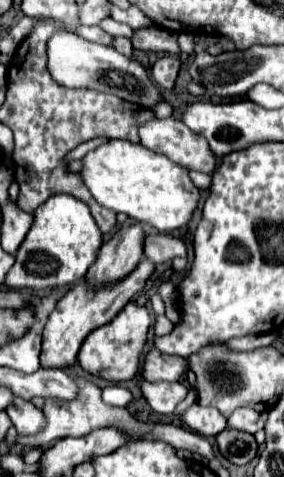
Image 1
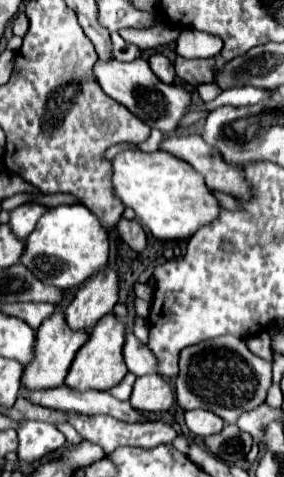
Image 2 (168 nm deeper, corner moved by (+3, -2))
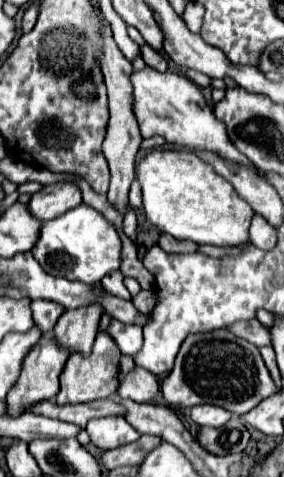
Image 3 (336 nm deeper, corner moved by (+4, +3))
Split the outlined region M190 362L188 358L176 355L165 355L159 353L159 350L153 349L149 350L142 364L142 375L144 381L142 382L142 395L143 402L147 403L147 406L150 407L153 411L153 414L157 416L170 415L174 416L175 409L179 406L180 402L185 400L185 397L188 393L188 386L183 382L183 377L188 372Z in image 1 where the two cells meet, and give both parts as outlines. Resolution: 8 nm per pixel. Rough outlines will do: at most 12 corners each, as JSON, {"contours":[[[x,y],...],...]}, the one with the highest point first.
{"contours":[[[149,350],[142,364],[144,381],[180,382],[188,358]],[[142,382],[143,402],[157,416],[174,416],[188,386]]]}

